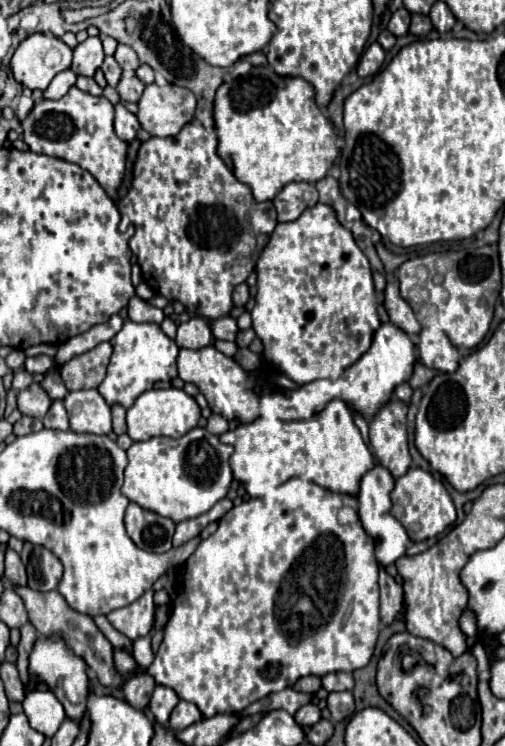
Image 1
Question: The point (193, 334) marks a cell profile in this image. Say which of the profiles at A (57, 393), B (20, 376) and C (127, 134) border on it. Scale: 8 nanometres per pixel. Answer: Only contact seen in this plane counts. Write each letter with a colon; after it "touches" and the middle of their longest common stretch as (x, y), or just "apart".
A: apart
B: apart
C: apart

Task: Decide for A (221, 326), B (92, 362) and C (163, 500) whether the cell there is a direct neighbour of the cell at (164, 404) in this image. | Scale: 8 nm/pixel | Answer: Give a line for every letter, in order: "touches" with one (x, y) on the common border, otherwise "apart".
A: apart
B: apart
C: touches (165, 435)

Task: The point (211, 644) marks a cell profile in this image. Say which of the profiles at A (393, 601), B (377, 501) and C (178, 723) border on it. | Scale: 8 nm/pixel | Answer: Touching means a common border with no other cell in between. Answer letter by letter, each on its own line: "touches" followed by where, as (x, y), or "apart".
A: touches (379, 597)
B: touches (373, 544)
C: touches (195, 705)

